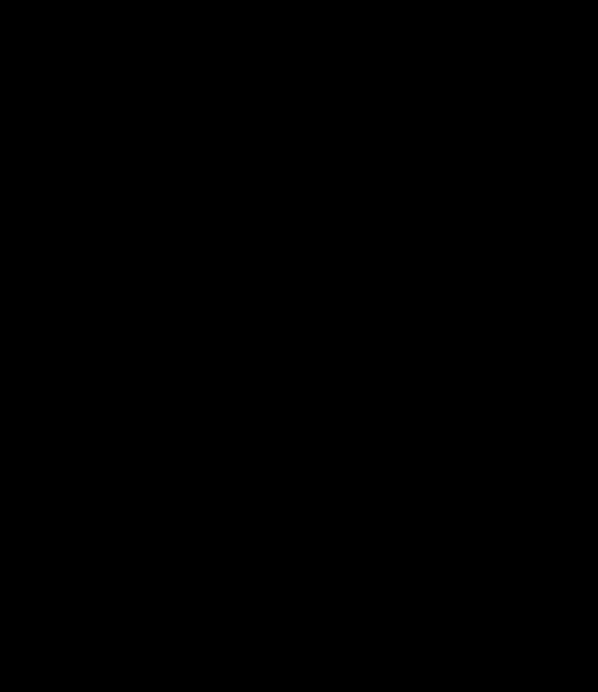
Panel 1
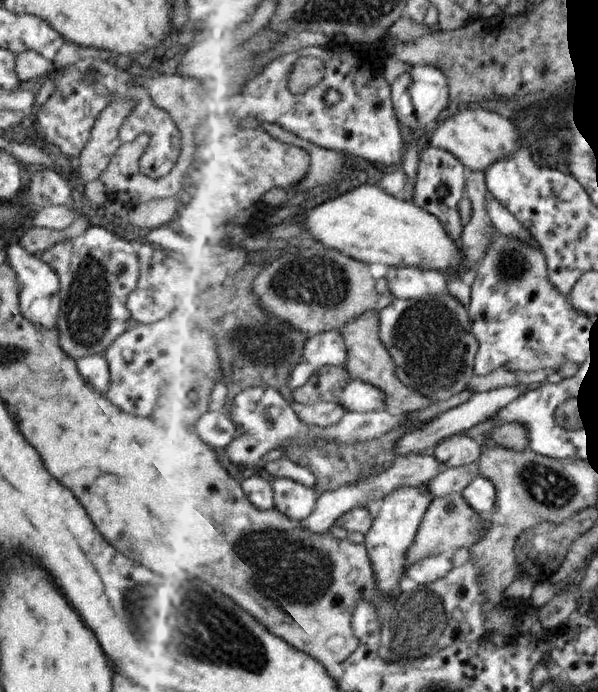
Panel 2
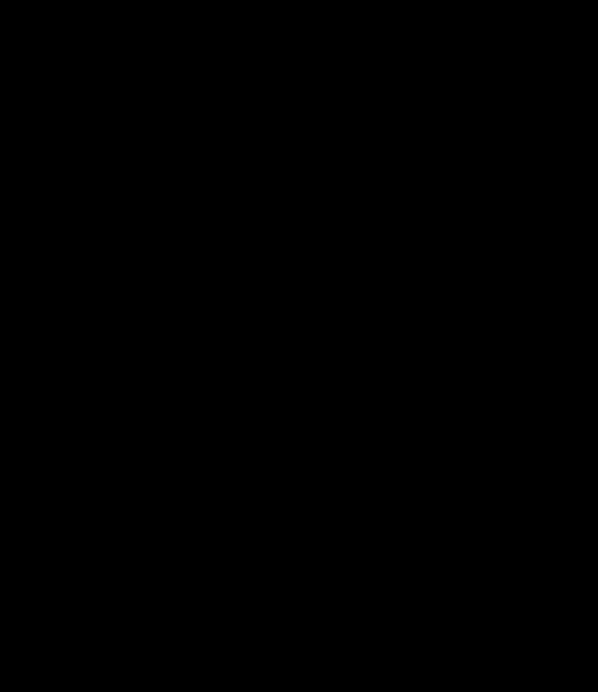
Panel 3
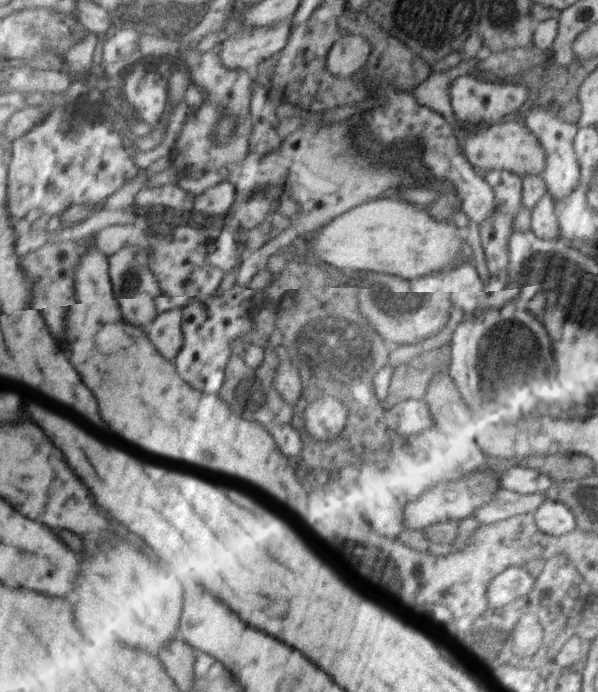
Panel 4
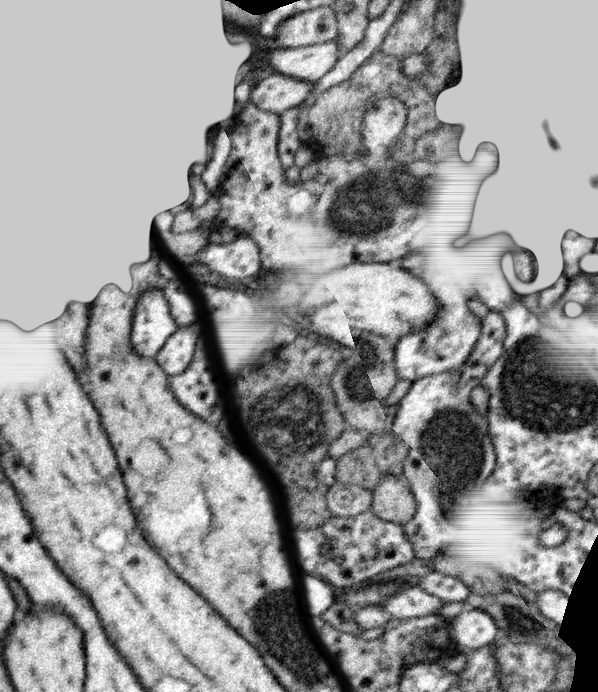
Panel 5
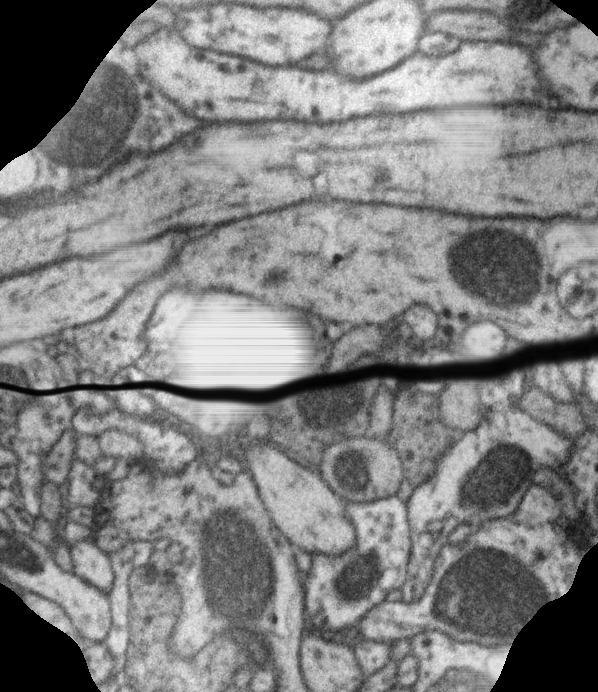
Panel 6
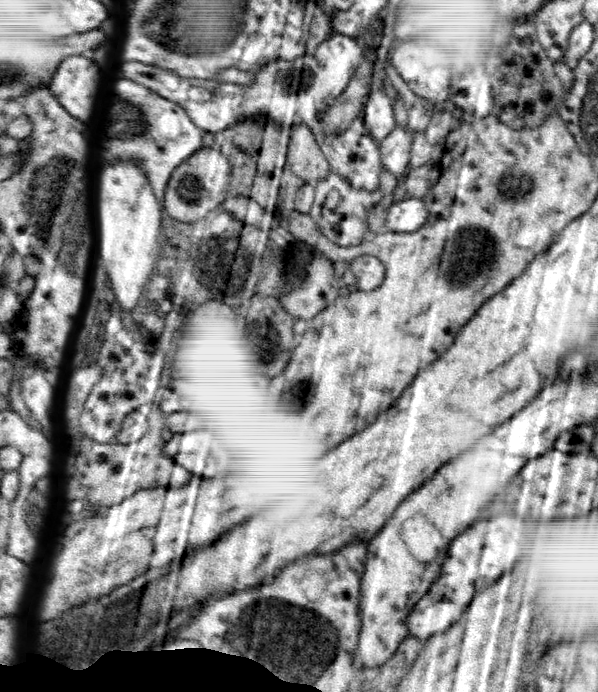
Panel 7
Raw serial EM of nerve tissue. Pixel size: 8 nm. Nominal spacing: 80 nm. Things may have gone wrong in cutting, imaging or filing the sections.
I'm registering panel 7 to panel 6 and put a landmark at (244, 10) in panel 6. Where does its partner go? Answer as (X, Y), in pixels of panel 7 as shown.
(470, 607)

